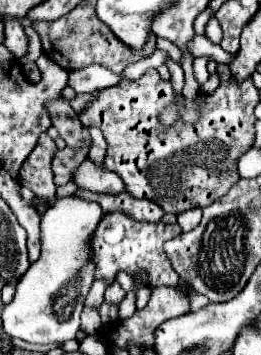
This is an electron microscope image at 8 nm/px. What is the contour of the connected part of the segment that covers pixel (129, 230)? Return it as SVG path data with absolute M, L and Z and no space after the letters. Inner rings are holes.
M111 212L105 214L103 220L99 222L95 236L93 236L93 254L95 254L95 278L103 278L107 280L107 284L115 282L115 274L117 272L127 272L127 274L135 274L137 270L147 270L149 274L149 282L153 288L157 286L177 286L179 284L179 276L177 272L171 268L171 262L167 260L165 252L163 252L163 244L175 236L181 234L179 224L163 224L163 222L137 222L131 220L125 214L119 212Z

